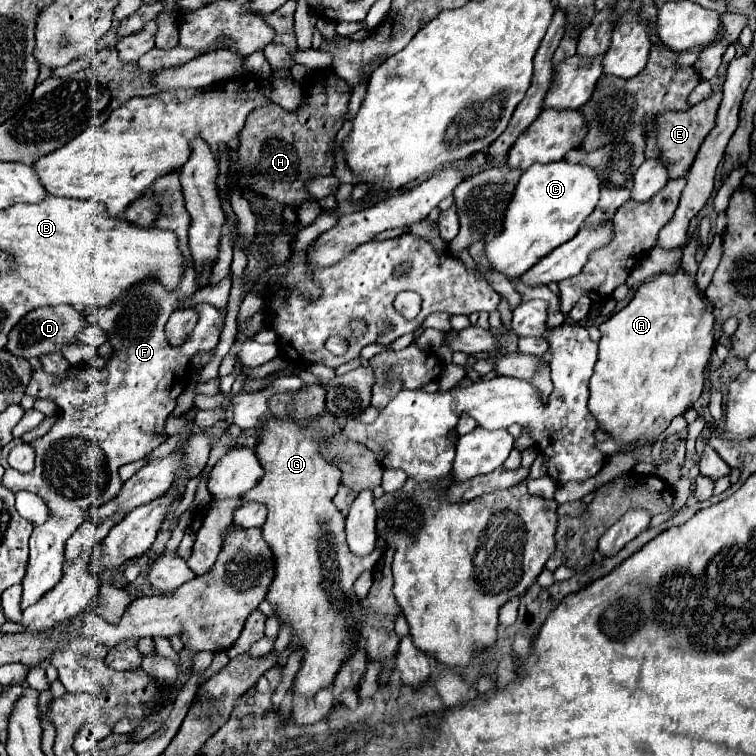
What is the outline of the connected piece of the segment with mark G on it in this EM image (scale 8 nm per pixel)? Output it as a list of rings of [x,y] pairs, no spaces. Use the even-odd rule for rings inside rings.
[[[328,412],[304,427],[290,420],[270,418],[256,446],[264,476],[246,494],[248,500],[262,502],[268,508],[262,534],[276,558],[276,578],[268,600],[276,606],[274,612],[280,620],[292,626],[292,648],[306,648],[302,668],[292,686],[292,692],[306,696],[330,686],[342,662],[356,650],[364,612],[352,594],[352,584],[380,560],[380,548],[370,558],[360,558],[346,546],[344,514],[332,504],[340,472],[320,456],[321,446],[336,430],[340,430],[336,418]]]

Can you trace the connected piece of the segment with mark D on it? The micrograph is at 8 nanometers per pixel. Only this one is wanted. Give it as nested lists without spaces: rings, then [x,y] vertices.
[[[60,304],[60,306],[36,308],[32,312],[28,312],[24,318],[20,318],[20,322],[10,330],[6,350],[10,354],[22,356],[22,358],[38,358],[38,356],[44,356],[44,354],[60,352],[64,346],[68,346],[72,342],[80,342],[78,336],[82,334],[82,330],[86,326],[90,326],[88,318],[72,306]]]

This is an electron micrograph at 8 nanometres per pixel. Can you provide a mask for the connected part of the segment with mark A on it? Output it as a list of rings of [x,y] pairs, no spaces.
[[[682,264],[678,270],[662,272],[654,280],[640,284],[632,302],[602,326],[598,362],[590,378],[588,408],[600,426],[612,432],[620,444],[632,444],[638,438],[650,438],[664,432],[674,416],[684,414],[702,394],[704,370],[714,352],[714,304],[702,296],[696,278],[686,274]]]

